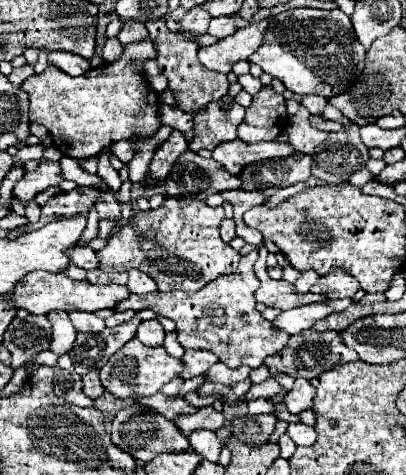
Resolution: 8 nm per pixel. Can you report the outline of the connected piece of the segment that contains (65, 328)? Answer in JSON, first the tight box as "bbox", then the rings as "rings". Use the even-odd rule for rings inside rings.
{"bbox":[46,311,78,355],"rings":[[[52,311],[46,317],[52,323],[52,347],[50,347],[50,351],[56,355],[68,353],[68,349],[72,347],[72,341],[76,339],[76,333],[78,333],[74,329],[72,321],[68,319],[68,313]]]}

